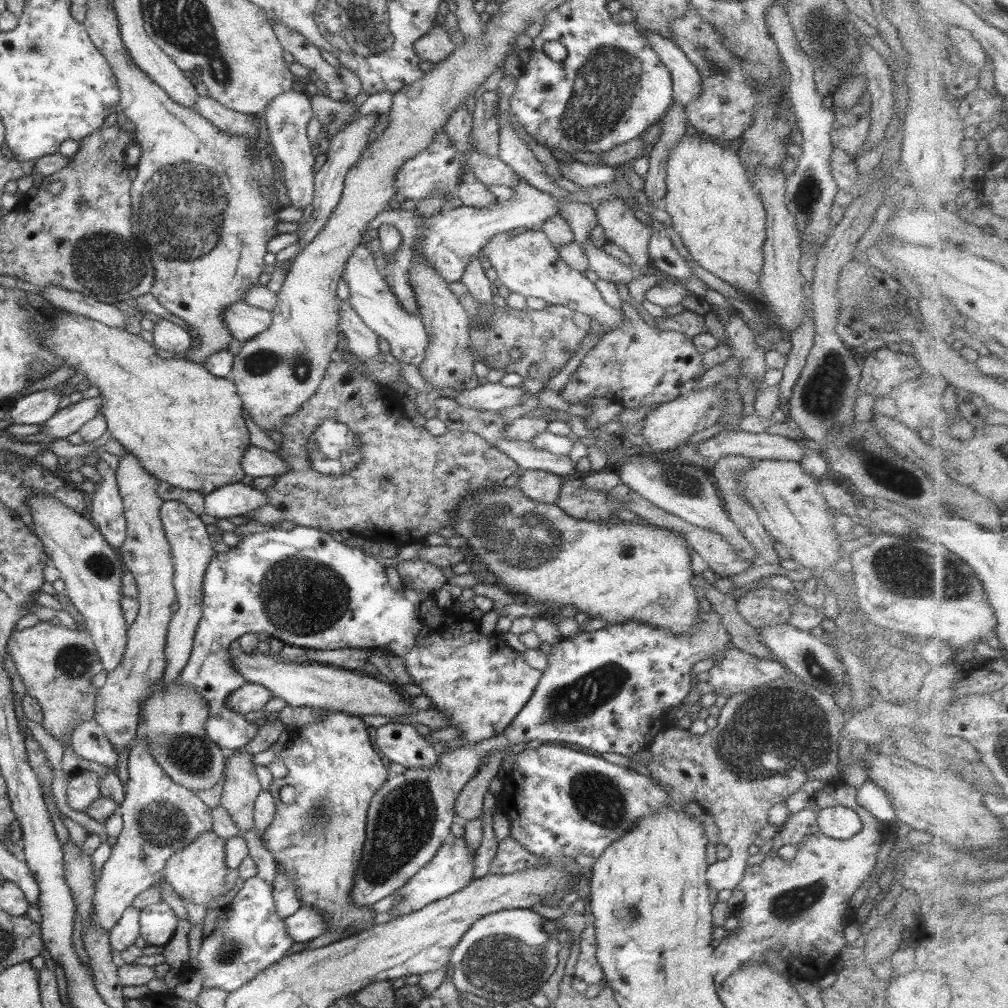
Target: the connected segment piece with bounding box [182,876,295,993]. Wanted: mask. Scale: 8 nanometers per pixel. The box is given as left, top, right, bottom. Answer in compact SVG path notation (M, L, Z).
M260 878L246 879L243 888L236 894L220 915L213 933L203 939L201 949L191 955L191 960L183 967L186 977L203 979L206 988L219 988L227 993L238 990L240 986L250 982L261 970L267 969L284 957L294 946L294 939L288 934L285 919L276 912L274 888Z

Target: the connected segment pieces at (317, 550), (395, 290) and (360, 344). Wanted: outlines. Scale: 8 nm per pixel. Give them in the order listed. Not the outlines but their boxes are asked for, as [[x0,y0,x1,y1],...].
[[180,525,543,754],[368,179,561,314],[338,300,380,359]]

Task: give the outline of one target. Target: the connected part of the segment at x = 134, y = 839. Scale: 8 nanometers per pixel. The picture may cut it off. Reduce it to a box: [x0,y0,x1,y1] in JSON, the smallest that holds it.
[93,741,213,932]

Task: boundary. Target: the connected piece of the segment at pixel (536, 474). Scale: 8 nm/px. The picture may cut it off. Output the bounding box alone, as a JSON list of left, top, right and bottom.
[516,469,563,504]

